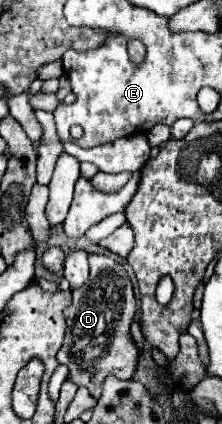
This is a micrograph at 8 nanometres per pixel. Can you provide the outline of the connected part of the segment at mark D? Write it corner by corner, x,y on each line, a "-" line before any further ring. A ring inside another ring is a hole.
84,249
68,251
66,263
64,263
64,277
70,281
70,289
74,289
72,291
74,301
64,311
68,329
66,329
64,345
58,351
56,359
58,363
64,363
70,369
68,377
76,385
88,387
92,397
98,399
102,393
104,379
108,375
114,375
118,379
132,379
136,369
138,349
136,349
136,343
128,337
130,323
136,313
132,283
126,269
120,263
116,263
112,257
98,255
98,253
92,253
88,257
-
88,273
90,273
90,283
86,283

